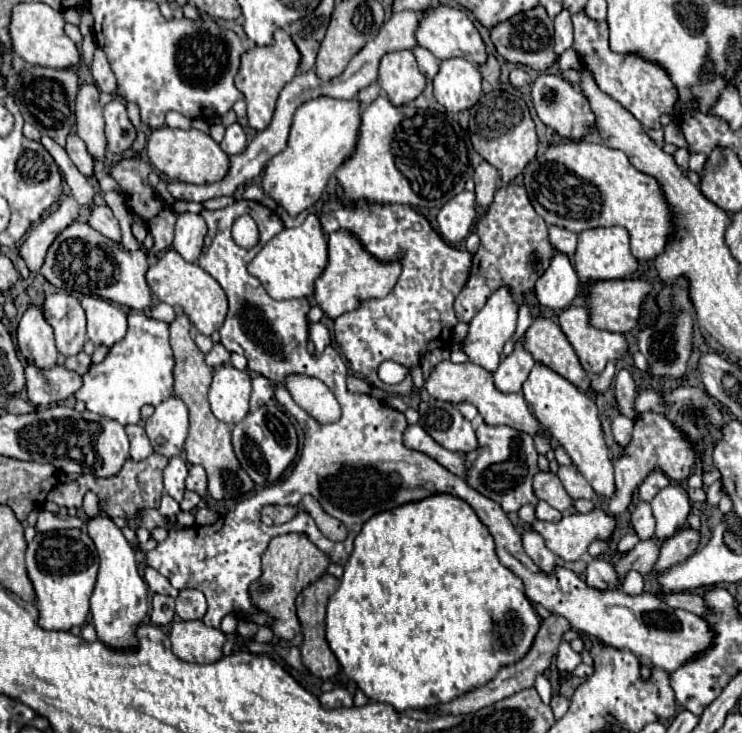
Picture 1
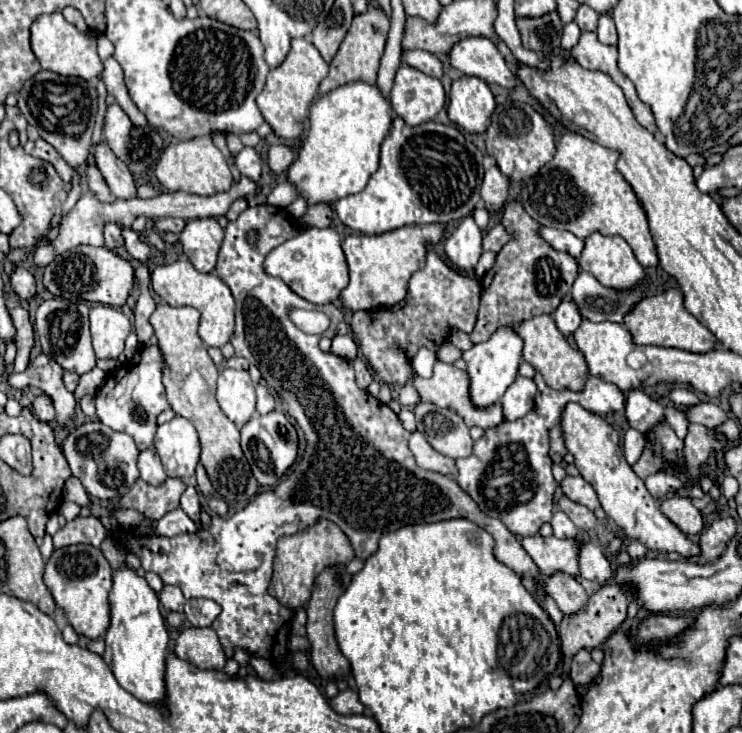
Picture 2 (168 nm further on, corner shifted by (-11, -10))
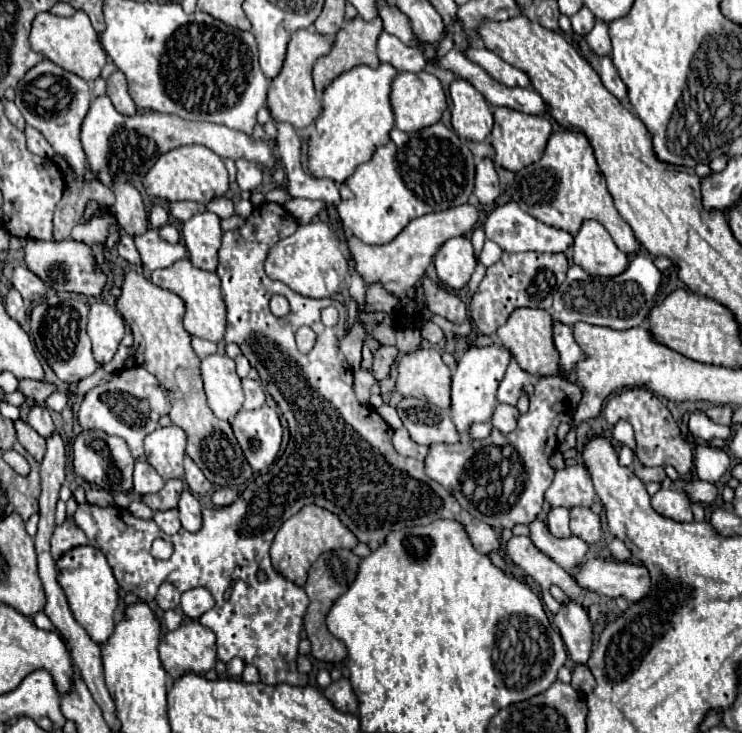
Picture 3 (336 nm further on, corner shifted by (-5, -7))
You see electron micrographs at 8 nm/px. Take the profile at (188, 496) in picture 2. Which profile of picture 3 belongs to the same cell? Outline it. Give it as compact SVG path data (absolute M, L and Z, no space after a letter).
M184 491L182 493L178 511L180 511L182 527L186 531L192 531L194 533L194 531L198 531L202 527L202 507L200 507L198 499L190 491Z

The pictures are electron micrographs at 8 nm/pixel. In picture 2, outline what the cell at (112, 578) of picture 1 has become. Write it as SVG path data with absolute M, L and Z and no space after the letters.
M122 564L118 570L114 570L114 584L112 584L112 590L110 590L110 628L108 628L108 632L106 632L104 662L108 662L112 674L116 676L118 684L120 684L124 690L128 690L130 694L134 694L136 698L140 698L140 700L144 700L144 702L148 702L148 704L158 706L162 712L166 712L164 706L162 706L162 700L164 700L164 694L166 694L166 690L164 690L164 652L166 652L166 650L168 650L168 632L166 632L166 628L164 628L164 618L162 618L162 614L160 614L160 602L158 602L156 592L154 592L154 590L148 586L148 582L146 582L142 576L138 576L128 564Z

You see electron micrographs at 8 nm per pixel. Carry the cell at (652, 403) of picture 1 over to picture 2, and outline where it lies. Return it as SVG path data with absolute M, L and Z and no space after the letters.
M710 402L682 408L682 412L686 414L688 422L698 422L704 426L718 426L726 420L726 414L716 404L710 404Z

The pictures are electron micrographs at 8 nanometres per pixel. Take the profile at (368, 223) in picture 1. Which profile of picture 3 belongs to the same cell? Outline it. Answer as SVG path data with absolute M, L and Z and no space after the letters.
M424 277L424 291L426 291L426 299L428 299L428 307L446 317L448 321L460 325L464 321L468 321L468 311L466 305L460 301L460 297L456 293L450 293L448 289L438 287L436 283L432 283L428 277Z

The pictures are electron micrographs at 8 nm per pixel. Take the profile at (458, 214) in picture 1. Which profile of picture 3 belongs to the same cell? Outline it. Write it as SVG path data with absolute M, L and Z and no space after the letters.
M454 237L446 241L446 245L440 247L440 251L434 257L436 275L442 287L460 291L470 281L470 275L474 273L476 259L474 249L468 237Z

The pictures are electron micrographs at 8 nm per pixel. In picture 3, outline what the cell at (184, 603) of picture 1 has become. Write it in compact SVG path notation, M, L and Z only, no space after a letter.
M196 587L182 593L182 613L190 619L200 619L208 609L214 607L212 595L204 587Z

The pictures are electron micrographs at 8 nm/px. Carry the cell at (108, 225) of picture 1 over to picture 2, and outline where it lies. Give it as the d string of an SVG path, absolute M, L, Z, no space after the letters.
M122 228L122 238L124 238L124 248L132 258L136 258L140 262L150 260L150 246L146 242L144 244L140 242L140 234L136 230Z

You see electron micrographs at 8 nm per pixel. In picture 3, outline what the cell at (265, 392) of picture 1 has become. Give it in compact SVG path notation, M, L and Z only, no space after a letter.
M244 377L242 387L244 387L244 395L246 395L244 409L260 409L264 405L264 391L262 391L260 383Z

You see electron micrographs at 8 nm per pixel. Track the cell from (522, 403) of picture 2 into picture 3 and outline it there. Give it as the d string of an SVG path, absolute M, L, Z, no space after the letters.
M498 405L494 415L492 415L492 425L500 431L500 433L512 433L516 429L518 423L518 409L514 405Z

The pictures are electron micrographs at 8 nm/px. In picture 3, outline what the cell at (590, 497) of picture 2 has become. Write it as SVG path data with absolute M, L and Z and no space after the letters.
M574 465L556 471L544 499L550 503L550 507L590 507L596 501L596 491L588 469L584 465Z

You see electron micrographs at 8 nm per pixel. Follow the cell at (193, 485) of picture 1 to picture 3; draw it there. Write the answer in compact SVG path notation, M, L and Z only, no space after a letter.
M188 455L184 457L184 469L186 469L186 483L192 493L204 495L212 487L212 483L204 477L204 473L198 469L198 465Z

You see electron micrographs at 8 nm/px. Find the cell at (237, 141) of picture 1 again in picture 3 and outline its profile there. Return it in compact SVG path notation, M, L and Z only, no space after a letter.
M238 159L236 169L238 169L238 185L242 191L254 191L262 183L262 171L258 165L246 159Z

